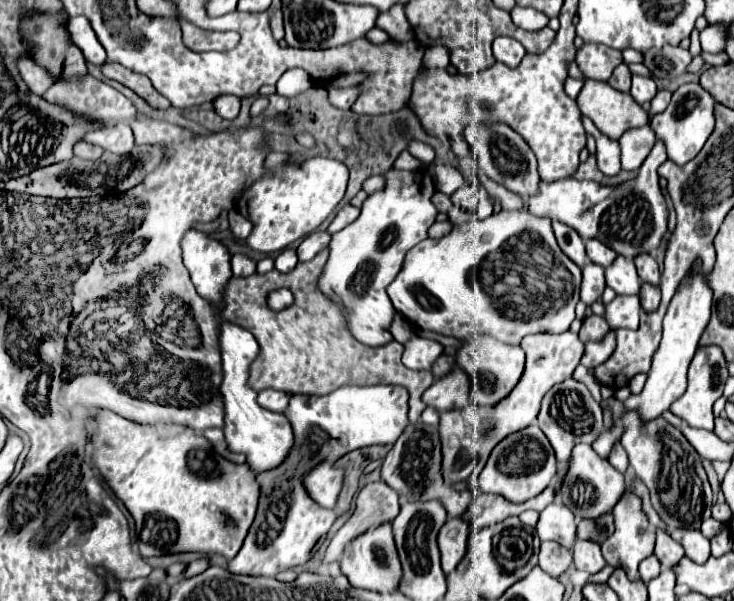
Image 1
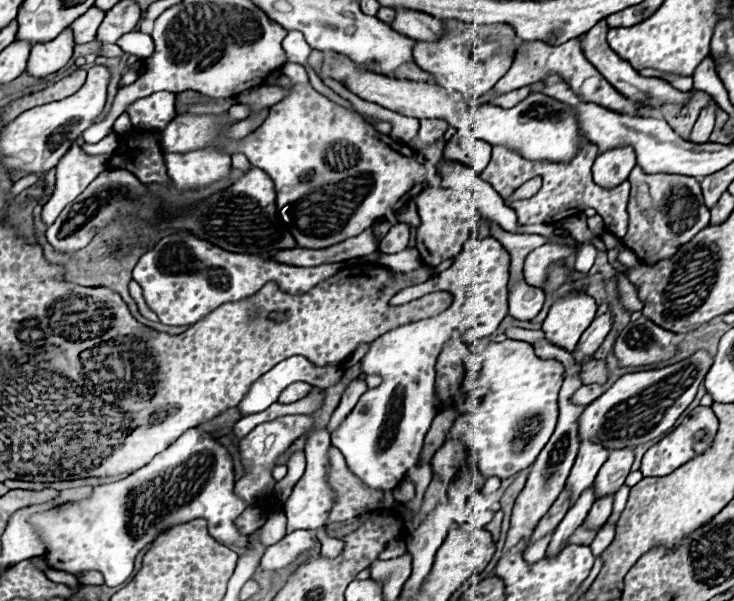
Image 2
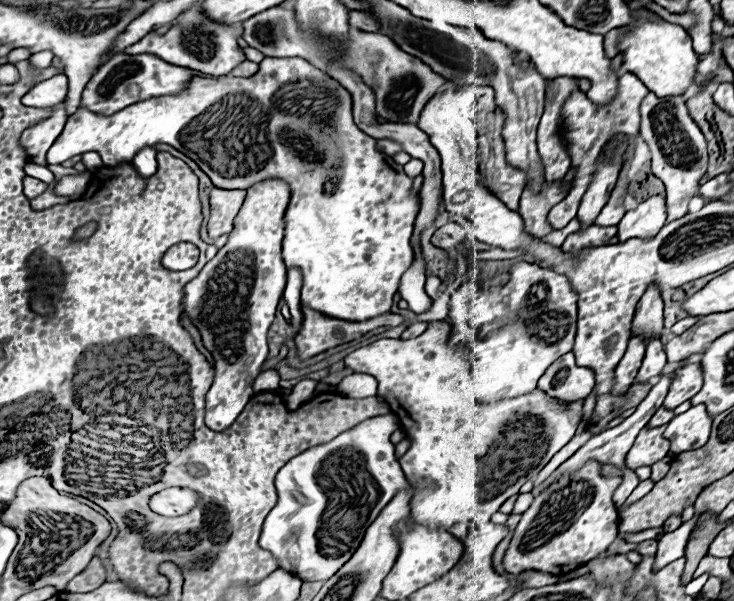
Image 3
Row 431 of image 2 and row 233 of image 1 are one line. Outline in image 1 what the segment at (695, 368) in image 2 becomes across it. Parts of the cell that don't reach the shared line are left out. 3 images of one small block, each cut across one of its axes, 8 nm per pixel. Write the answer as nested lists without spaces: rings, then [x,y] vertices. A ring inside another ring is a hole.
[[[658,140],[640,166],[640,174],[634,180],[604,186],[598,182],[580,182],[576,178],[564,178],[556,182],[542,182],[540,196],[526,198],[528,212],[536,216],[546,216],[574,228],[584,240],[596,238],[616,254],[634,260],[640,254],[654,254],[664,234],[668,234],[668,206],[660,190],[658,168],[666,162],[666,148]]]

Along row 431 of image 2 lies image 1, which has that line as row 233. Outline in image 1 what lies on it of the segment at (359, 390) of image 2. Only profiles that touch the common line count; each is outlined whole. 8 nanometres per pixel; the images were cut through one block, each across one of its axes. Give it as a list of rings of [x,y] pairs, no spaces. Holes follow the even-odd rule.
[[[344,206],[338,214],[336,214],[336,218],[332,220],[332,224],[330,224],[330,228],[328,228],[328,234],[336,234],[336,232],[340,232],[342,228],[346,228],[348,224],[352,224],[356,218],[358,218],[358,208],[354,208],[354,206]]]

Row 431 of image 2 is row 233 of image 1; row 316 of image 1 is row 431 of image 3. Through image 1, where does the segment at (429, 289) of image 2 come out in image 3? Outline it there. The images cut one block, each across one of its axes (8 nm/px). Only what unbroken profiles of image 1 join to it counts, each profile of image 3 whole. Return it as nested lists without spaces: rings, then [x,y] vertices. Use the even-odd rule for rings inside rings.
[[[396,414],[372,416],[356,424],[352,430],[342,432],[328,444],[304,450],[300,456],[294,456],[280,468],[280,472],[276,474],[278,502],[270,510],[258,540],[258,544],[278,560],[278,568],[290,572],[302,582],[324,582],[356,552],[368,524],[372,524],[384,504],[400,488],[408,486],[394,454],[394,444],[390,442],[390,434],[398,426],[400,422]]]

